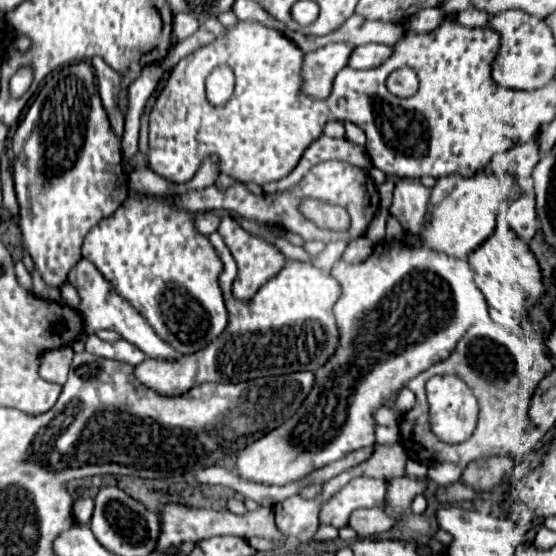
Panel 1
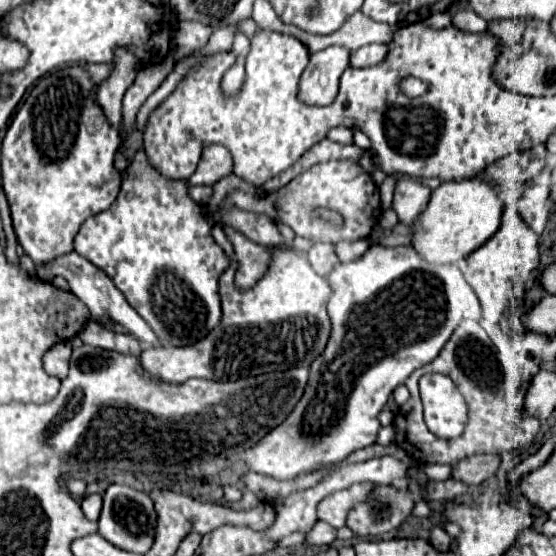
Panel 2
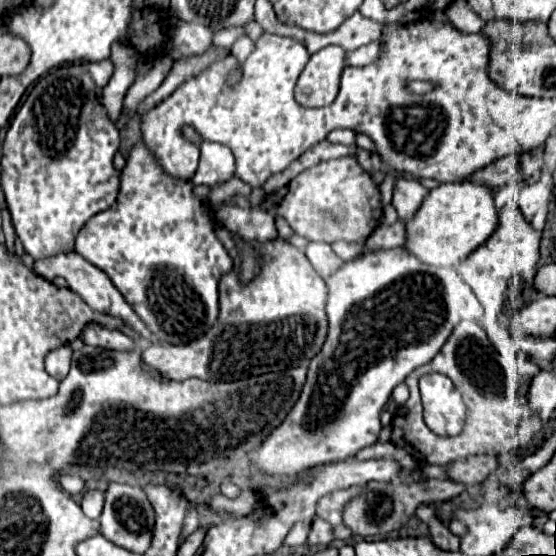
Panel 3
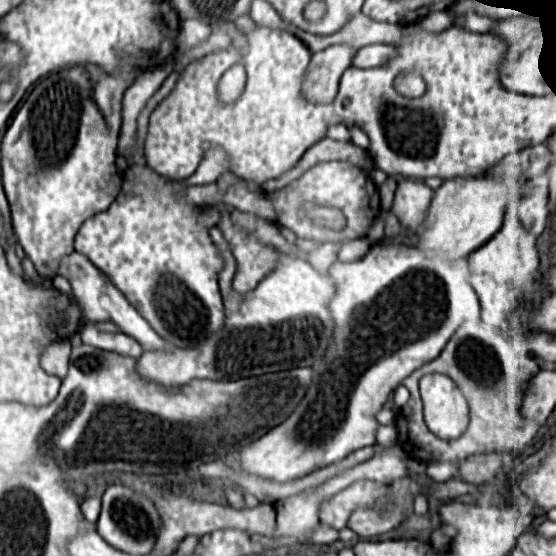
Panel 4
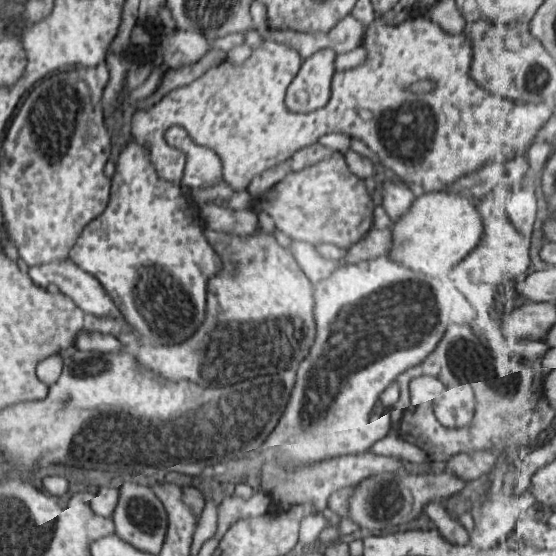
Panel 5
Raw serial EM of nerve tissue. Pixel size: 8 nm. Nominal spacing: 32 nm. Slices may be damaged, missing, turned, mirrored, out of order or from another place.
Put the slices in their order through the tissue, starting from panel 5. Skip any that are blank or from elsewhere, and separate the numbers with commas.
5, 3, 2, 4, 1

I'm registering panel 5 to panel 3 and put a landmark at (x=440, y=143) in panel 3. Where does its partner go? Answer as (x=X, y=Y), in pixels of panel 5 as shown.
(x=428, y=148)

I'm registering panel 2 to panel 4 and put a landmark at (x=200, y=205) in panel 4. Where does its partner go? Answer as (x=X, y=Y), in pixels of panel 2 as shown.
(x=200, y=205)

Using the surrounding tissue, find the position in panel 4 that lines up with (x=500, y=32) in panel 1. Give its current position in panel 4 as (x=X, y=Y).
(x=509, y=38)

